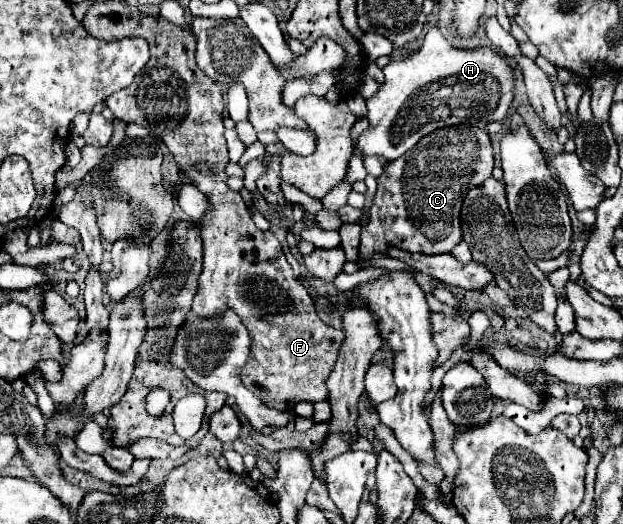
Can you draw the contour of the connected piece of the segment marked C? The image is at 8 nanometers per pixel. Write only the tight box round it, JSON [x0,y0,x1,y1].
[358,126,494,270]

